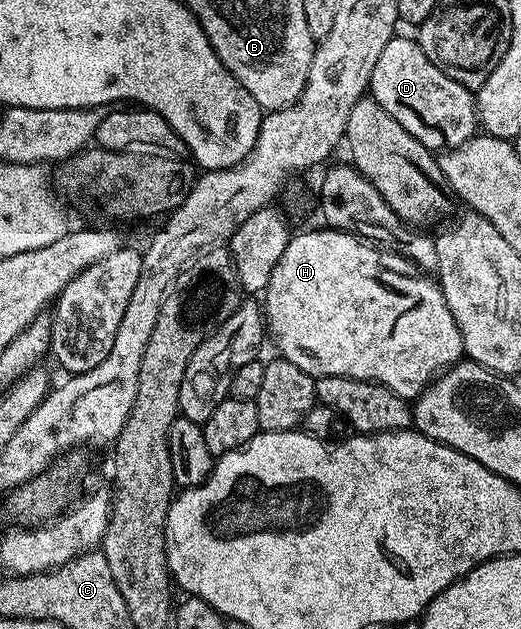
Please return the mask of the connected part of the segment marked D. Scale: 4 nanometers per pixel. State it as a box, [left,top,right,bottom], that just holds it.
[368,36,479,152]

